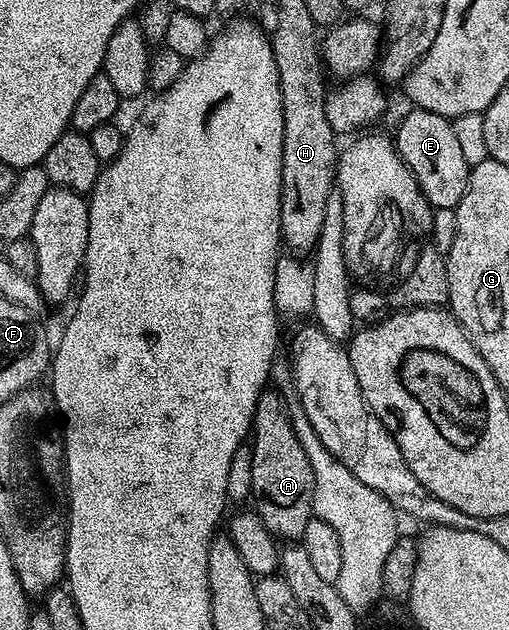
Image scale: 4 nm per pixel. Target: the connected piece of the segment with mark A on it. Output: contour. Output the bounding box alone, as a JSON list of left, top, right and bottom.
[251,389,315,541]

